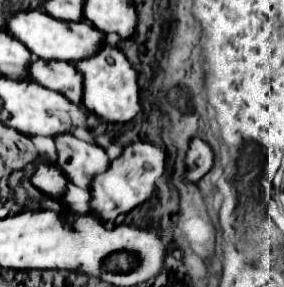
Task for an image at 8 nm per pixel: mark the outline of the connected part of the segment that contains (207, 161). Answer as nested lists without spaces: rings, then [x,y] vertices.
[[[193,138],[191,140],[191,148],[187,152],[187,166],[189,166],[189,172],[187,172],[187,180],[191,182],[197,182],[201,180],[213,166],[213,150],[209,148],[207,142],[199,140],[199,138]]]

